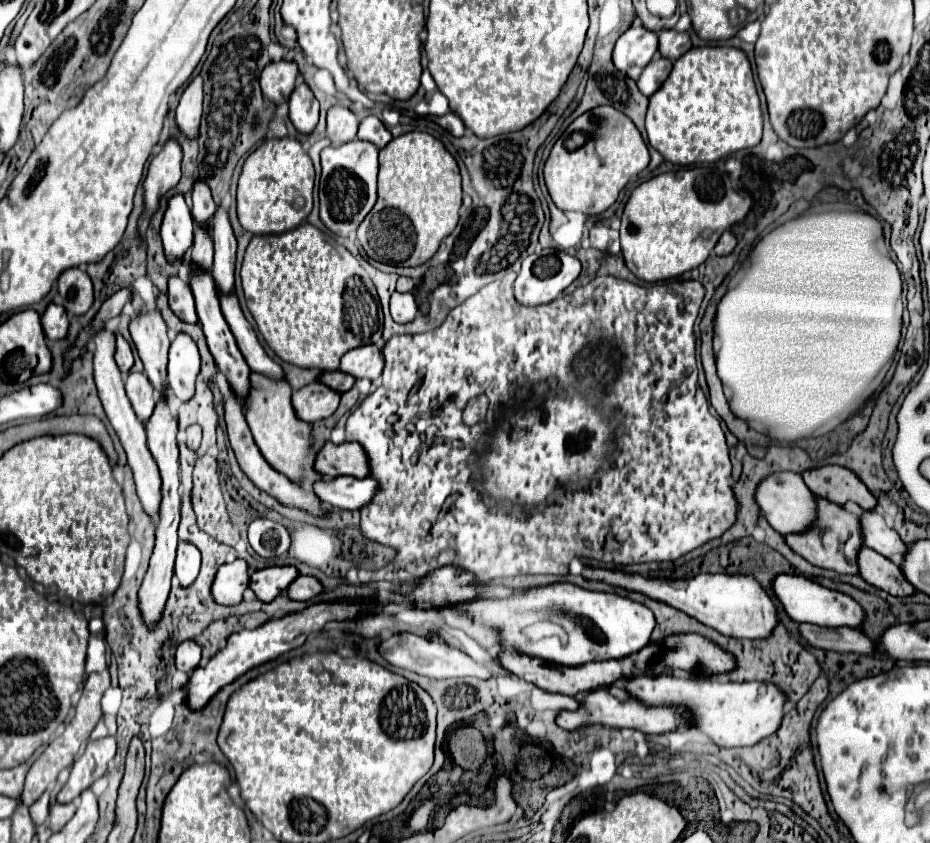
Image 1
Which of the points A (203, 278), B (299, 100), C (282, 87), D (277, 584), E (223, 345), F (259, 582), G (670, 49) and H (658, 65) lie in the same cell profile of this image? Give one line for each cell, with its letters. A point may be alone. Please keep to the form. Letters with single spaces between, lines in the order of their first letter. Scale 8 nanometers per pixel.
A E
B
C
D F
G
H

